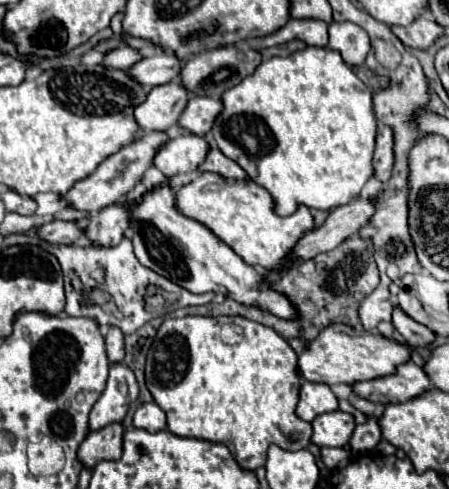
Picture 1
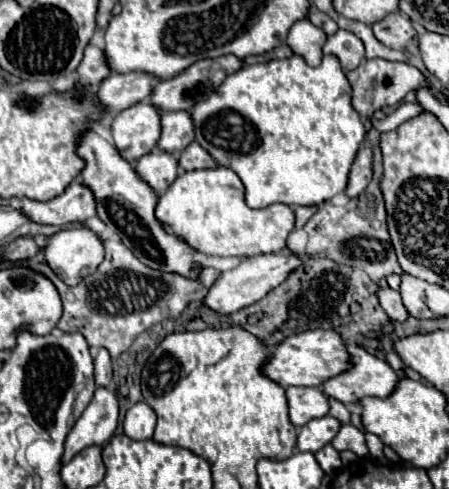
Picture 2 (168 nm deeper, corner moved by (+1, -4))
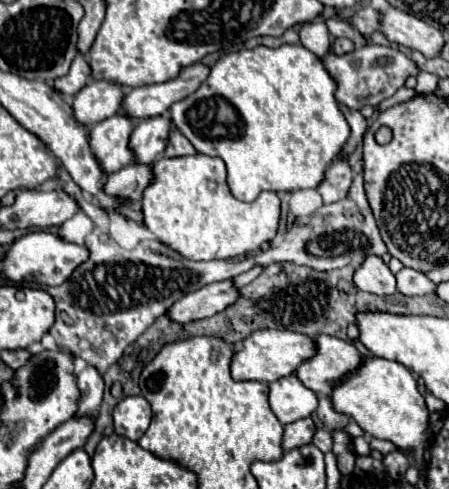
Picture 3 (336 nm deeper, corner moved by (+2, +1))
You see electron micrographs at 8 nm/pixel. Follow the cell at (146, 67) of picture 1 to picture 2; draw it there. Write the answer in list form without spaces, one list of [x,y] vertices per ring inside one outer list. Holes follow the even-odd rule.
[[[147,72],[109,74],[99,88],[99,100],[107,110],[125,110],[141,100],[149,100],[153,94],[153,82],[157,76]]]

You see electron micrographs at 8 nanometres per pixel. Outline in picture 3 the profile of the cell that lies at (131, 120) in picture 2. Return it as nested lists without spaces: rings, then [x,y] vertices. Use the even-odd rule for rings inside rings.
[[[114,115],[90,129],[90,149],[100,163],[104,175],[112,175],[132,163],[132,151],[128,151],[128,135],[134,121],[124,115]]]

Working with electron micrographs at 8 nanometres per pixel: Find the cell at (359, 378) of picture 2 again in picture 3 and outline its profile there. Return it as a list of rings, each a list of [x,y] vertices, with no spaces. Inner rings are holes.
[[[316,335],[314,345],[316,353],[296,369],[296,377],[314,393],[328,395],[342,377],[356,371],[362,355],[348,341],[330,335]]]

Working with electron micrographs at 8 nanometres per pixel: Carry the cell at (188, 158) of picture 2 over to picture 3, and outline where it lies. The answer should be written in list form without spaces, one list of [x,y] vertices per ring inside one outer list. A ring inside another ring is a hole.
[[[172,127],[168,133],[168,145],[164,149],[164,157],[180,157],[180,155],[194,155],[194,153],[196,149],[192,147],[192,143],[188,143],[188,139],[184,139],[184,135],[180,135],[180,131]]]

